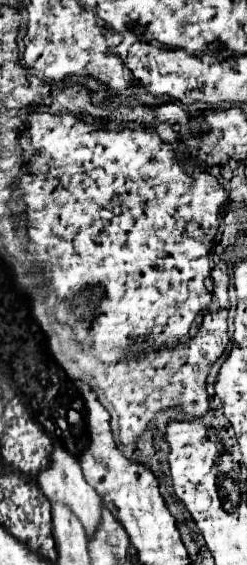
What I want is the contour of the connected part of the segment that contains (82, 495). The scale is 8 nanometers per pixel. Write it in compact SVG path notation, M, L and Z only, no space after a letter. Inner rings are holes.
M55 445L55 451L53 451L53 467L49 467L49 471L45 471L45 475L41 475L41 479L37 479L37 485L43 491L43 495L49 499L51 505L55 505L55 503L67 505L73 511L73 515L83 523L85 533L87 533L87 539L93 539L93 533L99 527L101 511L103 511L101 497L85 483L83 473L81 473L81 467L79 467L79 461L71 453L67 453L65 449L61 449L61 445Z

